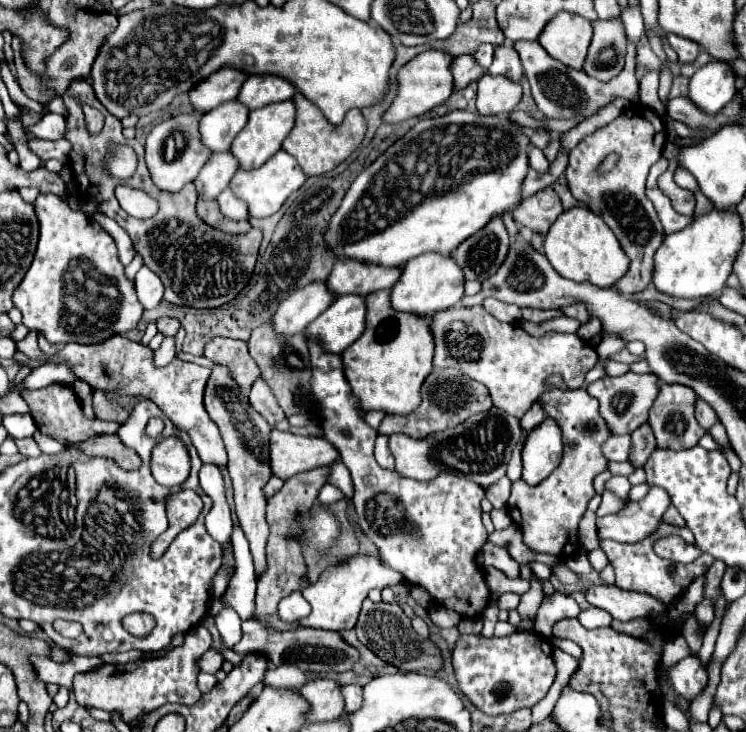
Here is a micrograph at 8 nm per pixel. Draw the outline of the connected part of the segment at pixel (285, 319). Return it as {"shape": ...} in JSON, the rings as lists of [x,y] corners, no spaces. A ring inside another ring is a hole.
{"shape":[[[310,283],[294,291],[272,317],[272,327],[280,335],[298,335],[334,301],[324,283]]]}

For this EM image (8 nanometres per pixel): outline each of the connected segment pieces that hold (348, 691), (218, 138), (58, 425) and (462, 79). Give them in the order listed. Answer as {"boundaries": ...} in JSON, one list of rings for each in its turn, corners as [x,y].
{"boundaries":[[[[342,685],[342,695],[344,695],[344,709],[356,711],[362,705],[362,687],[360,685]]],[[[228,101],[200,117],[200,139],[212,153],[228,151],[236,133],[246,125],[248,109],[242,103]]],[[[48,385],[44,389],[38,391],[26,391],[22,395],[22,399],[28,403],[30,413],[36,421],[38,431],[42,431],[44,435],[56,439],[62,443],[62,439],[88,439],[90,435],[96,433],[106,433],[106,427],[112,427],[112,433],[118,431],[118,423],[110,423],[110,421],[100,421],[100,419],[88,419],[82,413],[82,407],[78,403],[76,393],[70,387],[60,387],[60,385]]],[[[472,55],[454,57],[450,71],[454,77],[454,89],[464,89],[484,73],[484,69],[472,59]]]]}

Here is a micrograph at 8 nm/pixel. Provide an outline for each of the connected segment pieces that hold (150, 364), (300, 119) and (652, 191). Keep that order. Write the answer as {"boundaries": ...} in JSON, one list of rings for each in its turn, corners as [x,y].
{"boundaries":[[[[31,330],[26,339],[18,341],[16,343],[18,351],[30,359],[40,359],[44,363],[56,363],[56,365],[66,363],[70,371],[74,373],[74,377],[88,383],[94,391],[106,391],[106,393],[130,395],[130,397],[142,395],[146,399],[152,399],[180,431],[186,431],[190,435],[192,445],[198,449],[198,455],[204,463],[214,463],[218,467],[226,465],[226,451],[224,451],[220,431],[214,425],[214,421],[208,417],[204,403],[202,403],[204,387],[210,377],[208,367],[188,363],[178,357],[166,367],[156,367],[150,347],[130,341],[122,335],[114,335],[112,339],[106,339],[104,343],[98,343],[98,345],[66,343],[62,351],[48,357],[38,349],[36,335],[39,335],[39,332]]],[[[300,93],[292,97],[292,103],[296,105],[296,123],[288,137],[284,139],[282,149],[288,151],[298,161],[306,175],[322,175],[326,171],[332,171],[338,163],[348,159],[350,153],[362,143],[366,133],[366,121],[358,109],[348,111],[342,125],[332,125],[324,119],[320,109],[312,105],[308,99],[304,99]]],[[[662,157],[658,163],[652,165],[650,175],[648,175],[648,183],[646,183],[646,197],[654,203],[656,213],[658,213],[658,217],[660,217],[660,223],[662,223],[662,227],[664,227],[664,233],[670,235],[670,233],[676,233],[676,231],[688,227],[694,219],[676,213],[676,211],[672,209],[672,205],[670,205],[670,199],[658,189],[656,179],[658,179],[658,175],[662,175],[662,173],[666,171],[666,167],[668,167],[668,161],[666,161],[664,157]]]]}

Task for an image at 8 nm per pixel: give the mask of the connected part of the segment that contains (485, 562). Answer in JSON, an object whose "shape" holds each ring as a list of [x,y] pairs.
{"shape":[[[486,543],[480,549],[480,553],[478,553],[478,565],[482,565],[482,567],[492,565],[492,567],[500,569],[510,579],[520,577],[520,565],[508,555],[508,551],[504,547],[498,547],[498,545],[492,545],[492,543]]]}

